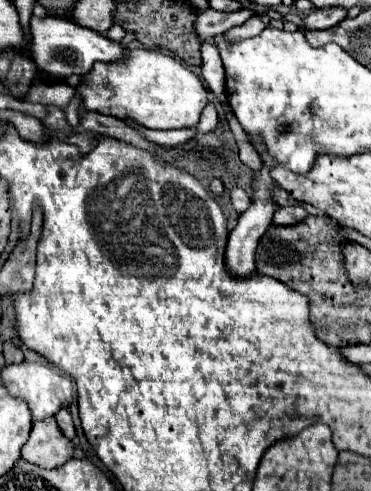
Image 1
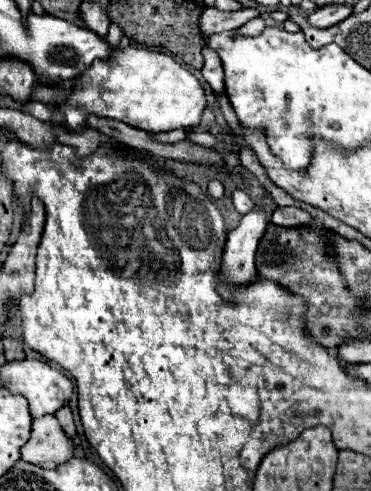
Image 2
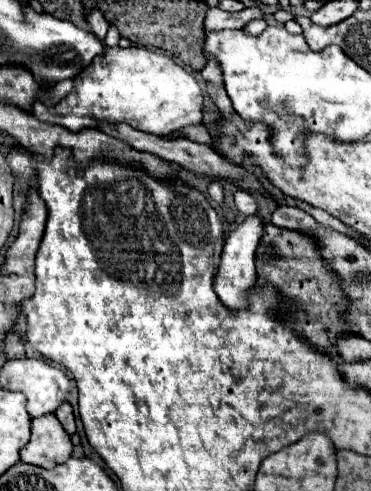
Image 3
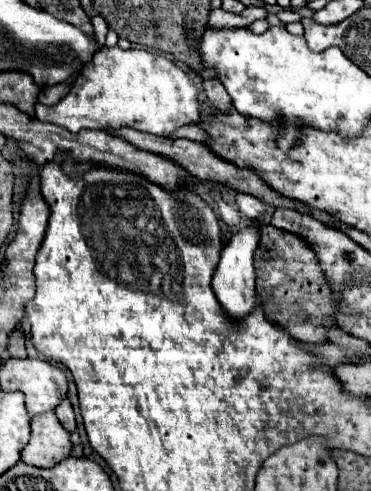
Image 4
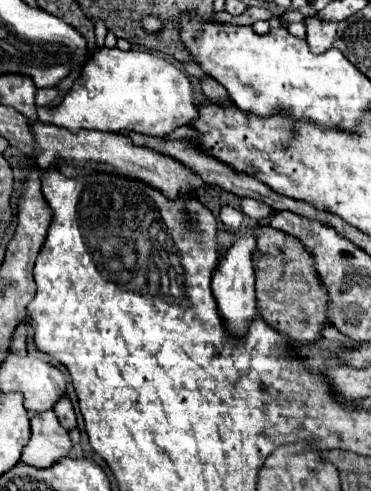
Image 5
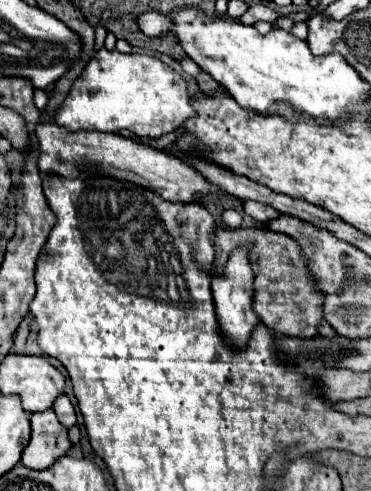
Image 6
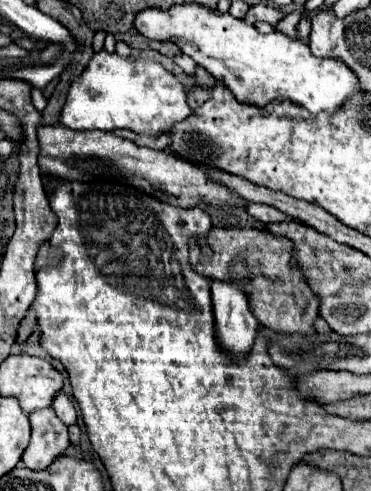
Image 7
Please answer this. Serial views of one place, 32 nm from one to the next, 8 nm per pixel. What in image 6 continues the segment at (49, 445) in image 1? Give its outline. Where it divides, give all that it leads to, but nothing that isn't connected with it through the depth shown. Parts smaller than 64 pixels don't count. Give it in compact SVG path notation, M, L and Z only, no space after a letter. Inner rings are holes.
M54 410L34 412L30 416L32 438L22 452L22 464L32 470L44 470L52 466L58 458L66 456L72 446L68 440L68 430L60 424Z

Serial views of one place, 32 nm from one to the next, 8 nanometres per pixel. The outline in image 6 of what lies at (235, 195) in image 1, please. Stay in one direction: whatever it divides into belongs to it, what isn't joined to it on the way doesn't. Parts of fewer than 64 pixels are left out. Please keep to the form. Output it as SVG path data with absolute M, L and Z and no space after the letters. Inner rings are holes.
M252 200L244 202L244 210L246 210L248 216L256 218L258 222L270 222L270 220L276 220L276 218L282 216L282 214L280 214L278 210L274 210L272 206L260 204L260 202L252 202Z

